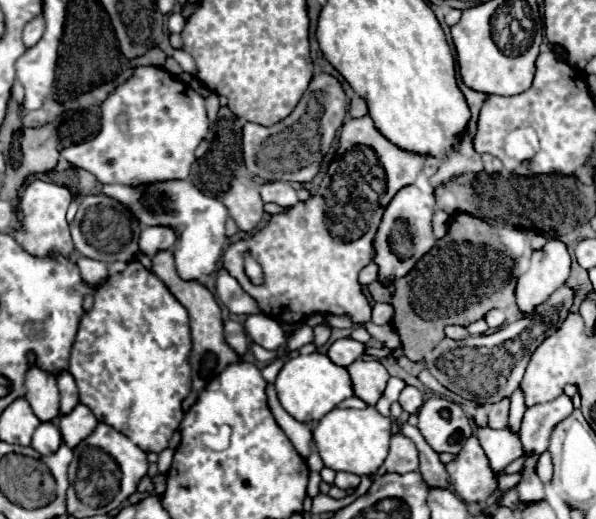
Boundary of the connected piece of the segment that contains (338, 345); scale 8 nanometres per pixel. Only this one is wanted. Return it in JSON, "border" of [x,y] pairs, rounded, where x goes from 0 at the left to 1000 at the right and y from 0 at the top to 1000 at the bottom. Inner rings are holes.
{"border":[[[577,651],[577,655],[564,655],[554,674],[550,674],[550,690],[570,705],[587,705],[597,690],[604,690],[611,682],[614,667],[601,655],[591,651]]]}

